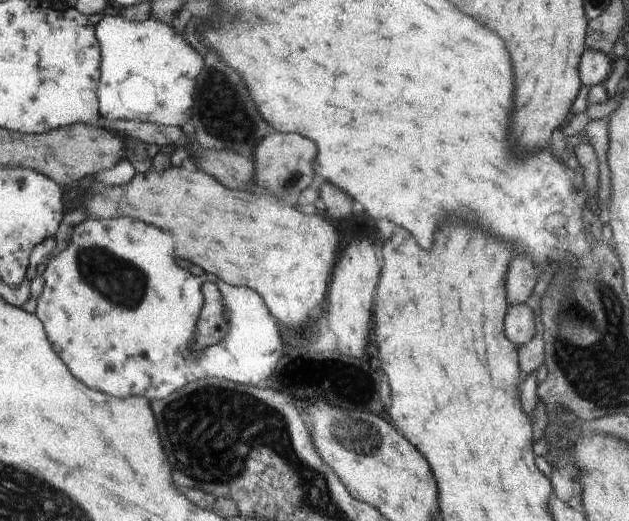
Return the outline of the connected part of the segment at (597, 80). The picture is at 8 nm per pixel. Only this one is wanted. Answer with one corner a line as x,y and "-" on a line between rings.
585,49
579,65
581,84
585,87
604,84
613,71
613,62
613,57
605,55
601,51

